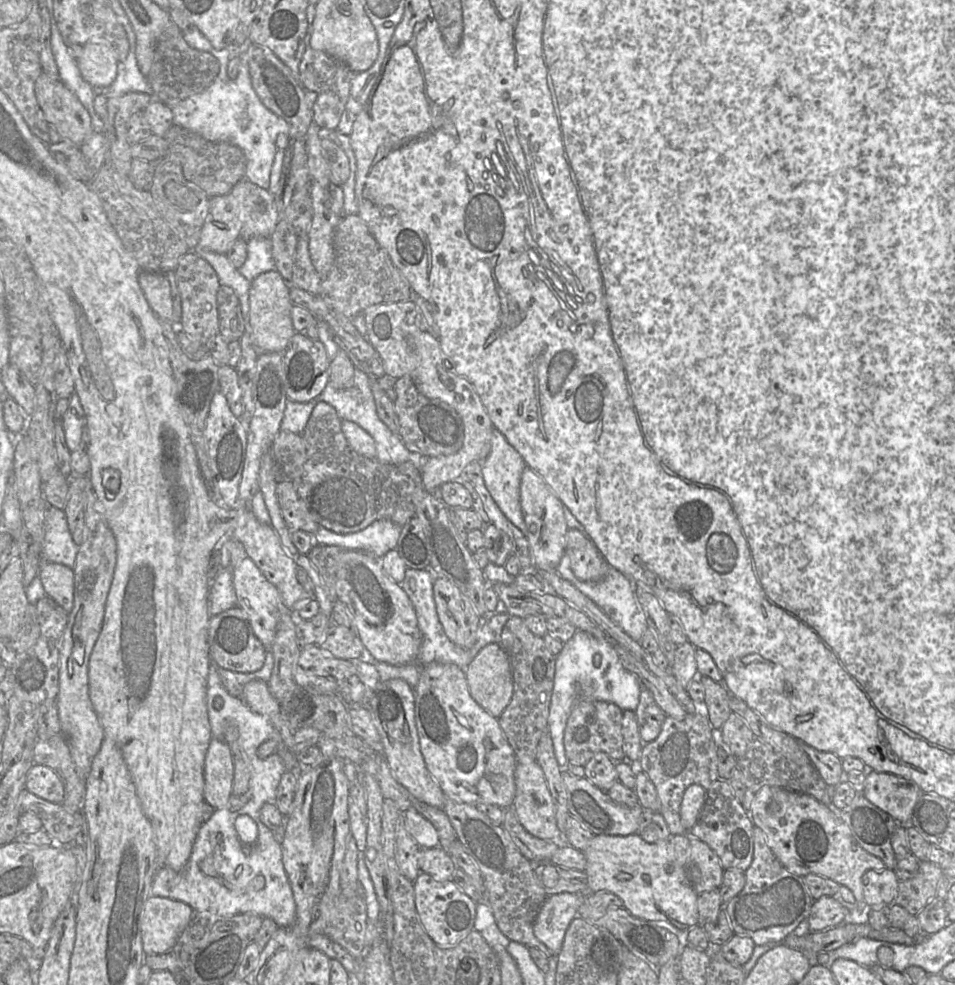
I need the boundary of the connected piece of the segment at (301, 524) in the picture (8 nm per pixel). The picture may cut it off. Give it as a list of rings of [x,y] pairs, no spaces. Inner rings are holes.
[[[279,479],[276,494],[281,514],[290,531],[302,530],[314,534],[321,527],[311,517],[292,480]]]

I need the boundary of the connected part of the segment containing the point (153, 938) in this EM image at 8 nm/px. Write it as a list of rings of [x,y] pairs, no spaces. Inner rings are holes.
[[[150,897],[145,902],[140,915],[145,954],[160,955],[169,952],[189,924],[193,912],[194,910],[183,902]]]

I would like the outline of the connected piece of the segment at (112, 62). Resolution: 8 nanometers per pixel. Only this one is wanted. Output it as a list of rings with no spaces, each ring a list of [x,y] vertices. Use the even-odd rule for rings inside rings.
[[[93,38],[85,45],[76,62],[88,83],[95,89],[105,89],[114,82],[120,61],[107,40]]]

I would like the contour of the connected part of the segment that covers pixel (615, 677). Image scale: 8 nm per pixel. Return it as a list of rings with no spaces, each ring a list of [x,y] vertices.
[[[577,631],[564,643],[555,663],[548,731],[559,765],[566,767],[569,763],[564,748],[564,731],[572,708],[580,699],[606,701],[616,704],[622,710],[634,712],[639,704],[641,690],[639,679],[623,667],[614,642],[600,640],[587,632]]]

